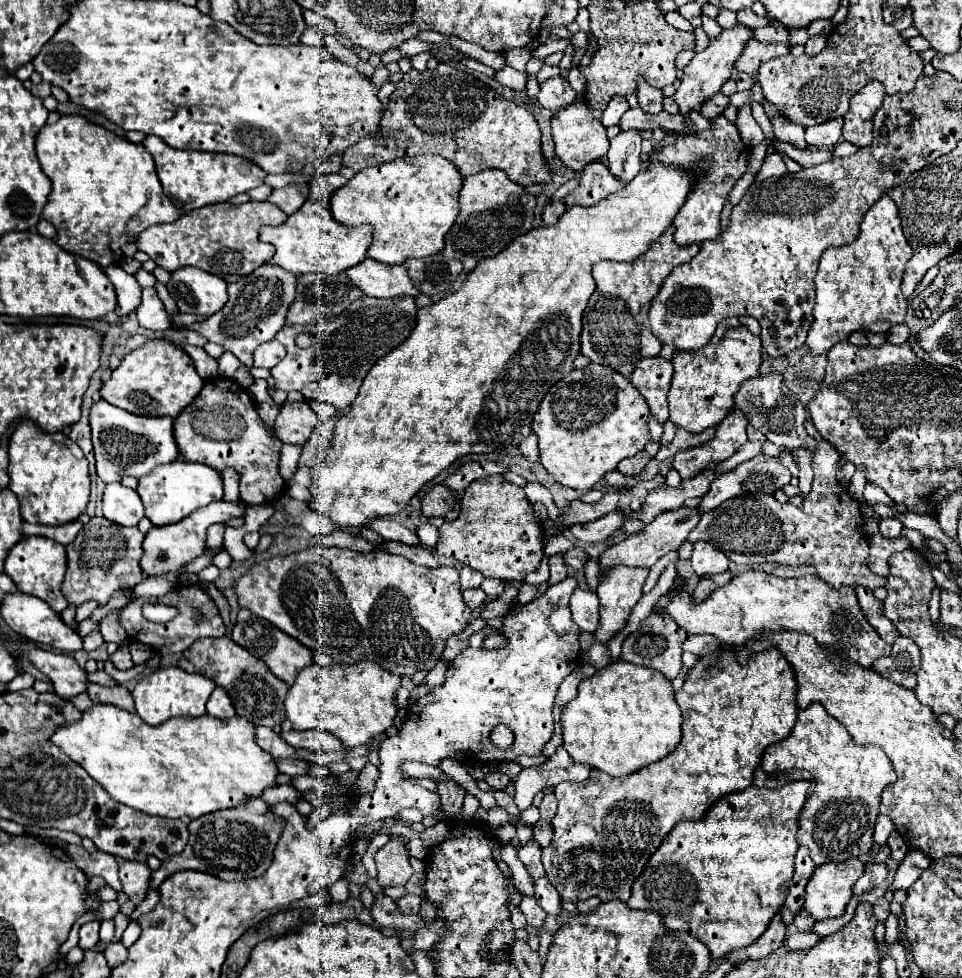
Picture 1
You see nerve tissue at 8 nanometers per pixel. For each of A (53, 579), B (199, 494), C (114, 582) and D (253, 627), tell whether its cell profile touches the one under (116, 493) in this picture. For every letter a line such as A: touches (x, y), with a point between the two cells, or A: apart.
A: apart
B: touches (141, 501)
C: touches (116, 523)
D: apart

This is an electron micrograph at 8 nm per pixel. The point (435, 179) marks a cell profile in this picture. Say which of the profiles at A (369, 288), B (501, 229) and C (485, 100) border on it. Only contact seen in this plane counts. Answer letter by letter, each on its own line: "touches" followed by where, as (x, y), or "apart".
A: touches (383, 262)
B: touches (456, 215)
C: touches (417, 155)

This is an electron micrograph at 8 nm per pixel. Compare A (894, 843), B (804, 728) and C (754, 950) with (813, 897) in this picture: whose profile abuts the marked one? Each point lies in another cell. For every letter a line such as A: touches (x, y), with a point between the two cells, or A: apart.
A: apart
B: touches (836, 861)
C: apart

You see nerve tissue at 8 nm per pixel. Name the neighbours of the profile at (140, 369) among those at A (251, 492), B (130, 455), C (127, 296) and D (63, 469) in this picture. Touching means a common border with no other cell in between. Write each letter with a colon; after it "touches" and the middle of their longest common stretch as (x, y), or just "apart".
A: touches (192, 401)
B: touches (132, 413)
C: apart
D: apart

